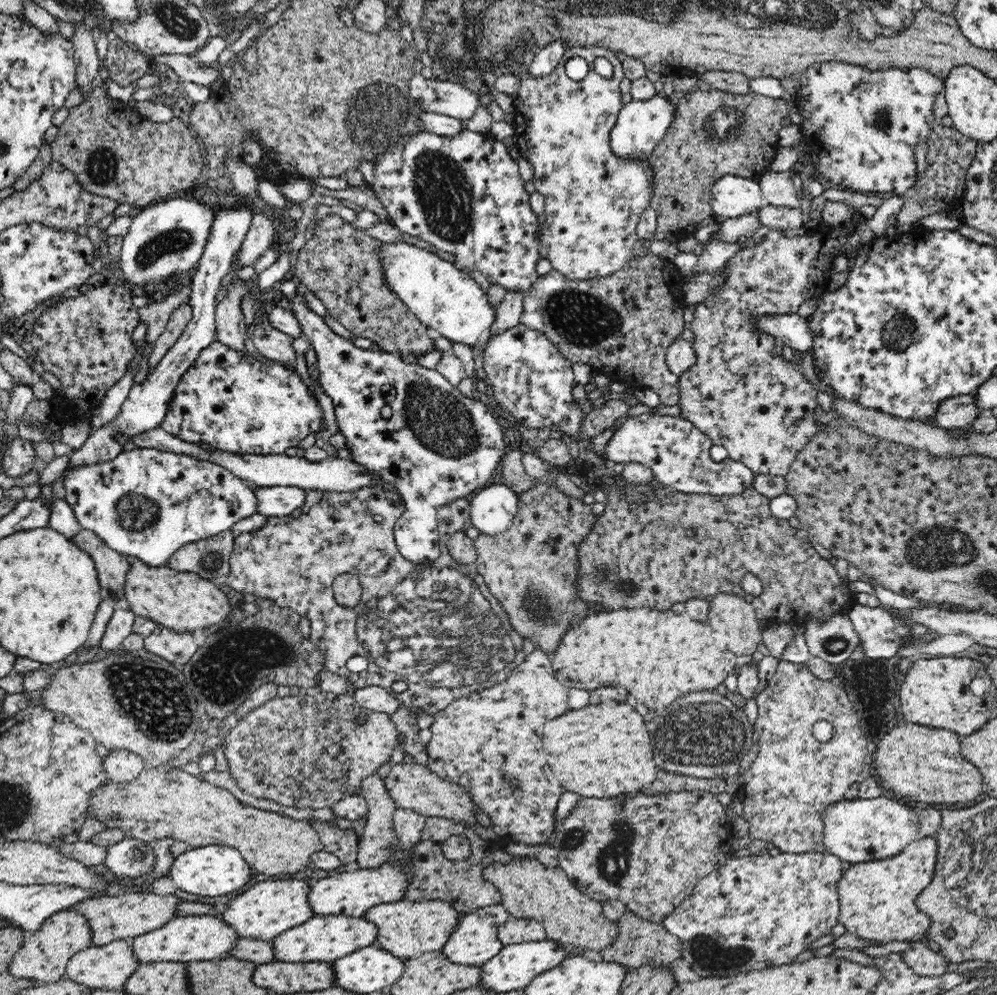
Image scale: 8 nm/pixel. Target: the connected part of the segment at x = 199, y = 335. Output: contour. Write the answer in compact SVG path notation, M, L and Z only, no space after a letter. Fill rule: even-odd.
M237 205L239 208L222 210L215 215L206 246L196 268L196 274L191 280L192 294L188 296L188 302L193 310L191 320L182 331L180 338L172 348L162 357L156 368L147 376L145 381L135 384L129 390L128 397L121 406L118 416L104 428L95 429L85 443L71 452L69 462L71 464L96 464L100 460L112 460L116 458L123 447L121 441L130 439L134 434L140 434L144 430L150 430L161 426L166 417L168 402L172 400L175 388L182 375L190 368L190 365L198 358L204 347L210 346L216 341L217 333L215 325L215 310L218 302L216 294L222 285L222 278L231 270L232 260L242 244L247 230L253 220L250 206Z

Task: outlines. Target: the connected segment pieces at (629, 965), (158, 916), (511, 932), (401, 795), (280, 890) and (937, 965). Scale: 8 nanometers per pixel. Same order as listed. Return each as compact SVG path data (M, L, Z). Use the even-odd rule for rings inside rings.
M628 911L617 920L619 931L616 940L600 951L604 961L618 963L626 967L627 972L641 966L670 968L677 959L682 958L681 940L668 932L661 923L653 923Z
M145 889L140 893L127 892L121 896L102 895L84 898L68 910L72 909L72 911L82 913L86 917L90 931L92 931L90 946L101 947L110 944L110 941L131 940L134 936L140 936L160 928L176 917L176 905L180 900L181 897L174 895L159 896L149 889Z
M512 916L498 927L496 936L502 946L525 943L526 941L543 941L547 938L545 928L541 922Z
M398 764L392 767L385 782L385 787L397 804L397 808L406 808L426 817L447 818L464 827L476 825L479 807L472 800L465 786L440 778L424 764Z
M297 879L258 882L252 888L245 888L226 904L221 915L222 921L234 928L239 937L271 941L274 936L304 924L314 916L310 909L308 888L306 881Z
M919 937L908 941L908 948L902 950L902 961L918 976L942 976L949 968L949 960L941 951L935 952Z

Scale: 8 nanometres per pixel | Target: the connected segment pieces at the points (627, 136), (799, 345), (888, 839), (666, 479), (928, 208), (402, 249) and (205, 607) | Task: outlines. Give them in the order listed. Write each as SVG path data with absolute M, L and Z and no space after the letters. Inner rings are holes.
M656 94L648 100L633 100L625 104L616 118L614 128L610 130L611 152L627 162L630 162L630 159L647 160L661 144L670 122L674 120L675 106L676 99L671 101L663 94Z
M798 313L760 317L757 320L757 326L759 326L759 330L763 330L766 334L779 338L786 346L790 346L790 348L800 352L800 354L810 354L812 360L815 361L815 356L813 356L813 336L809 327L808 319L798 315Z
M890 796L871 799L844 799L831 804L823 818L825 850L852 865L896 856L917 839L919 816L908 804L894 802Z
M640 414L628 418L615 429L600 458L606 463L639 462L650 467L662 484L686 494L740 494L753 484L756 476L745 464L730 458L720 462L710 457L713 444L706 433L700 432L688 420L670 415Z
M940 123L932 129L927 143L928 168L926 168L924 176L918 178L912 188L903 192L904 207L895 218L896 227L904 224L918 224L926 216L942 213L944 210L954 207L953 200L963 196L965 175L974 161L976 150L980 144L978 141L963 136L953 125L944 127Z
M384 243L381 246L384 275L390 289L399 299L426 325L435 335L446 337L454 343L468 345L474 351L480 349L483 340L489 335L492 323L496 320L495 307L482 290L480 284L470 274L464 274L456 264L440 258L428 249L420 248L412 243Z
M131 559L130 570L125 576L124 597L130 603L130 611L138 617L150 619L158 626L162 626L176 632L192 634L198 629L206 629L224 622L232 612L230 599L212 581L204 580L196 573L180 572L170 569L167 565L161 567L151 567L144 564L141 560Z

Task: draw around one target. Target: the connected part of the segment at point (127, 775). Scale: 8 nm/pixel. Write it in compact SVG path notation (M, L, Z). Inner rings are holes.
M129 750L110 751L103 762L107 777L115 783L132 782L144 769L148 768L140 756Z

